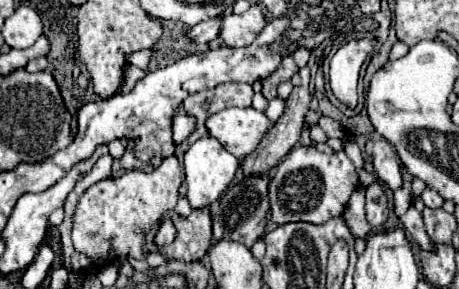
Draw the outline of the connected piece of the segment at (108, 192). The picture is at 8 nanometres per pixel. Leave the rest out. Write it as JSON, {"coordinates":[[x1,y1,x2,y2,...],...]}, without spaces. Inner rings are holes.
{"coordinates":[[176,157,164,159,154,173,128,171,122,177,110,177,94,183,84,191,74,211,72,243,76,251,92,259,94,267,102,267,110,253,114,253,116,261,124,257,146,259,146,235,152,225,160,223,160,219,176,207,180,185,182,177]]}

